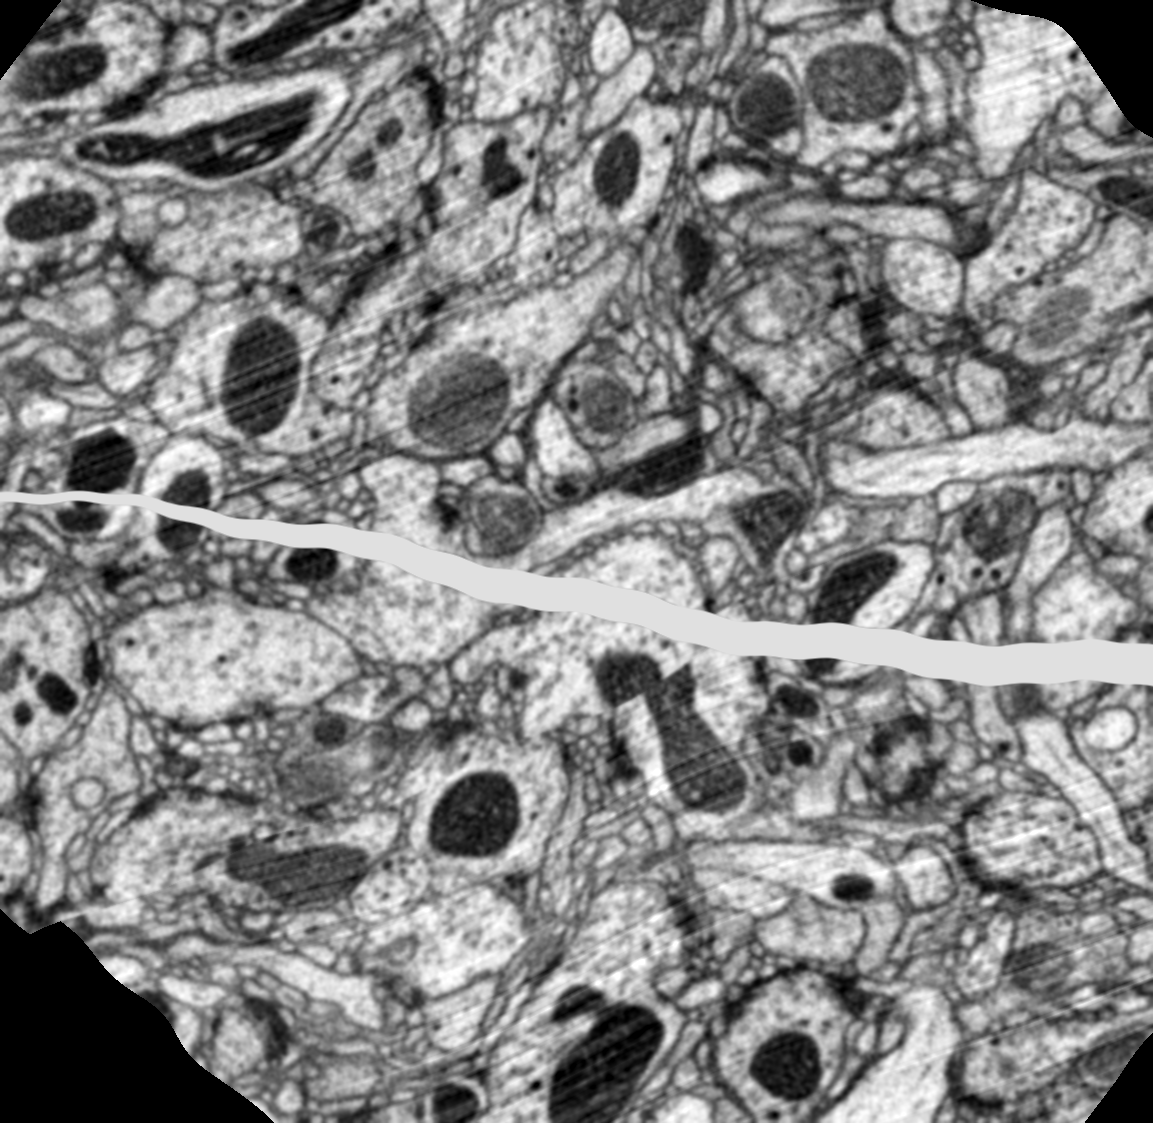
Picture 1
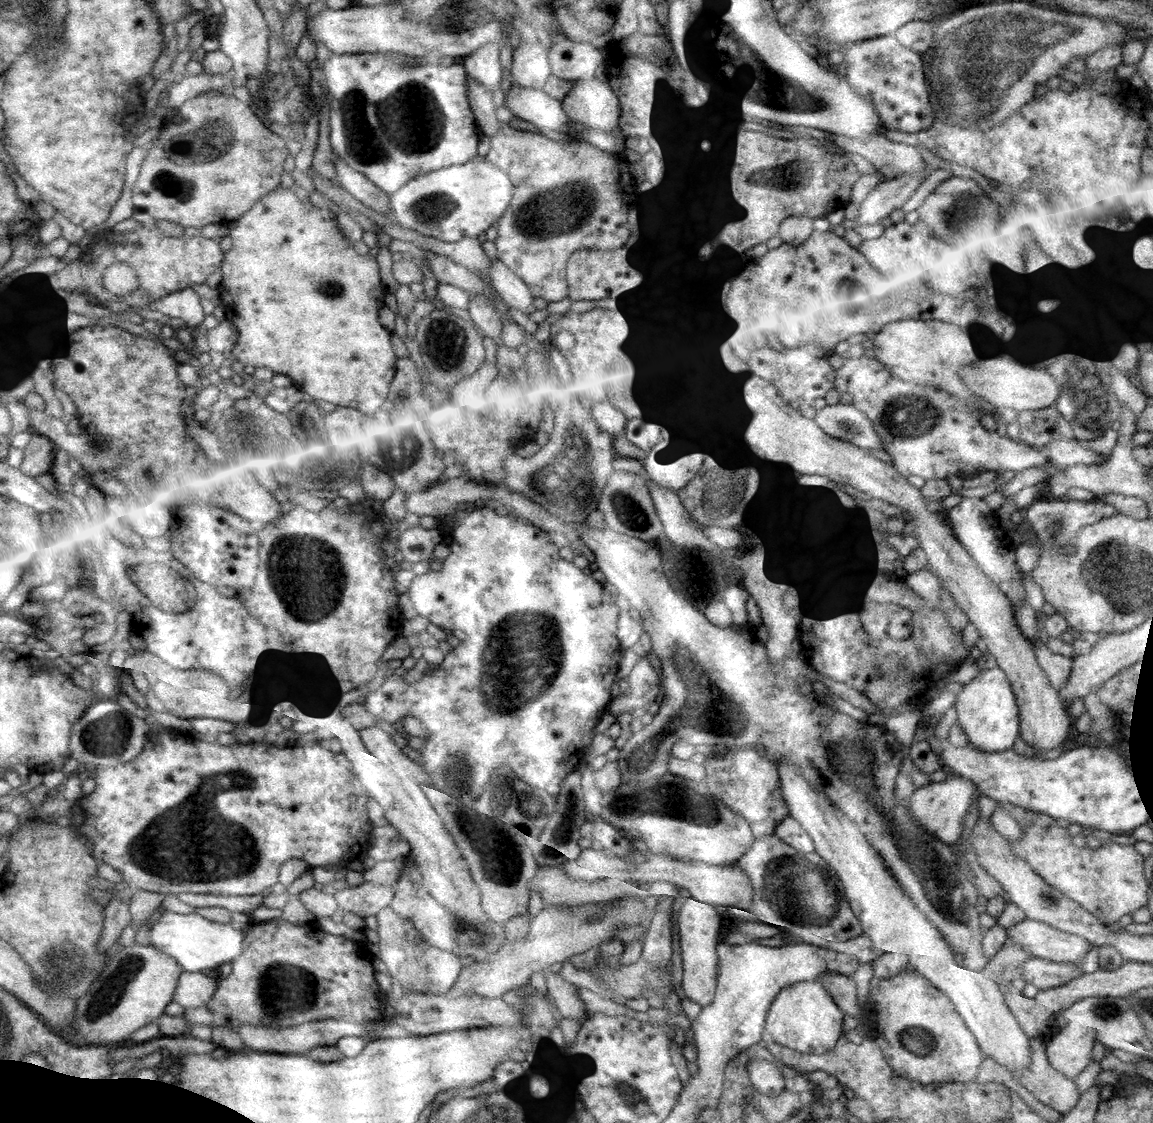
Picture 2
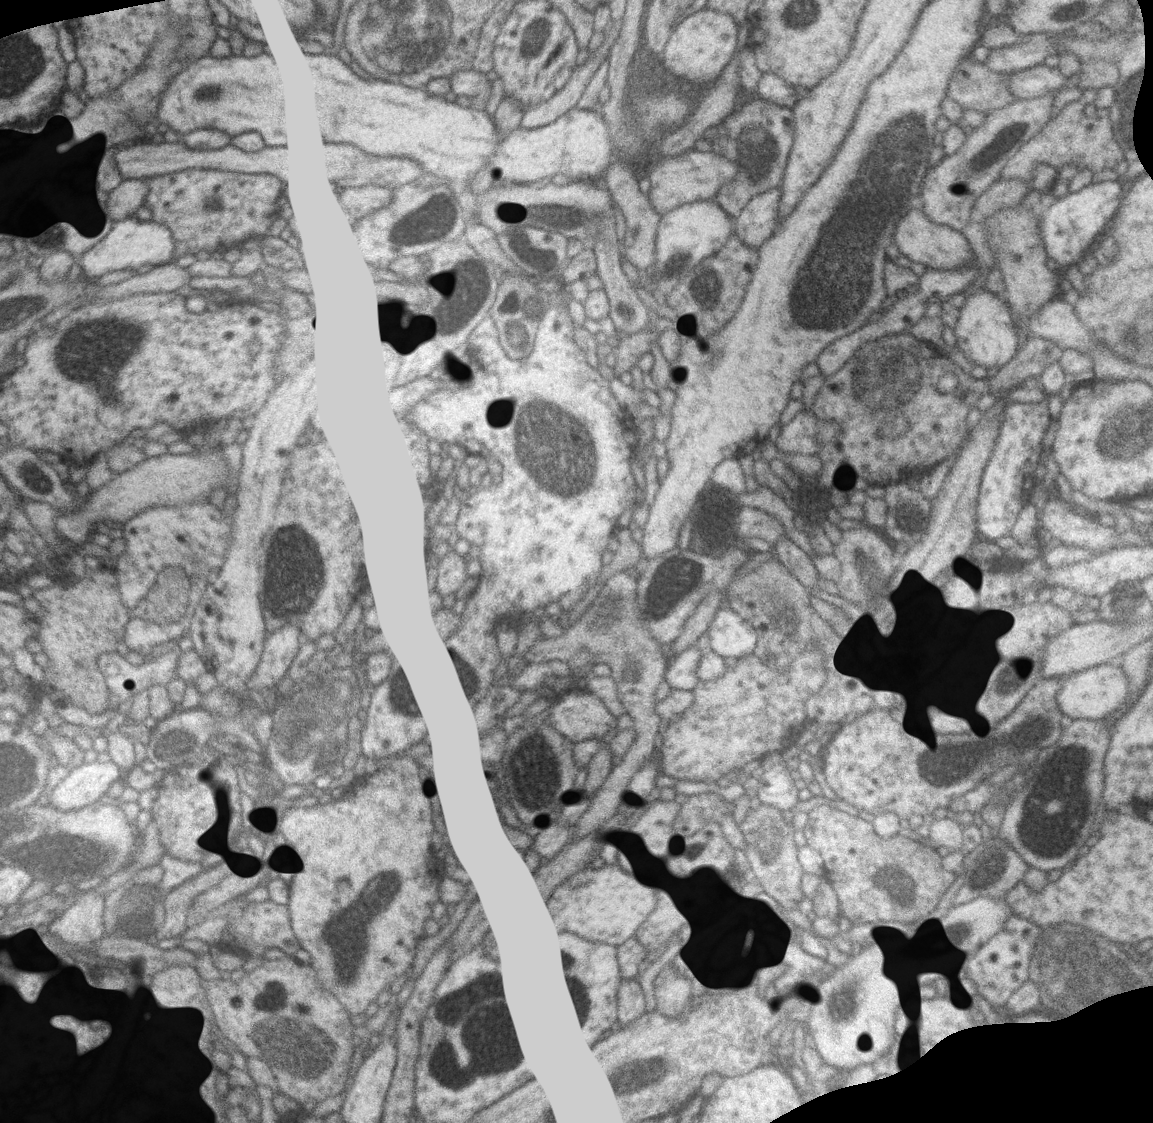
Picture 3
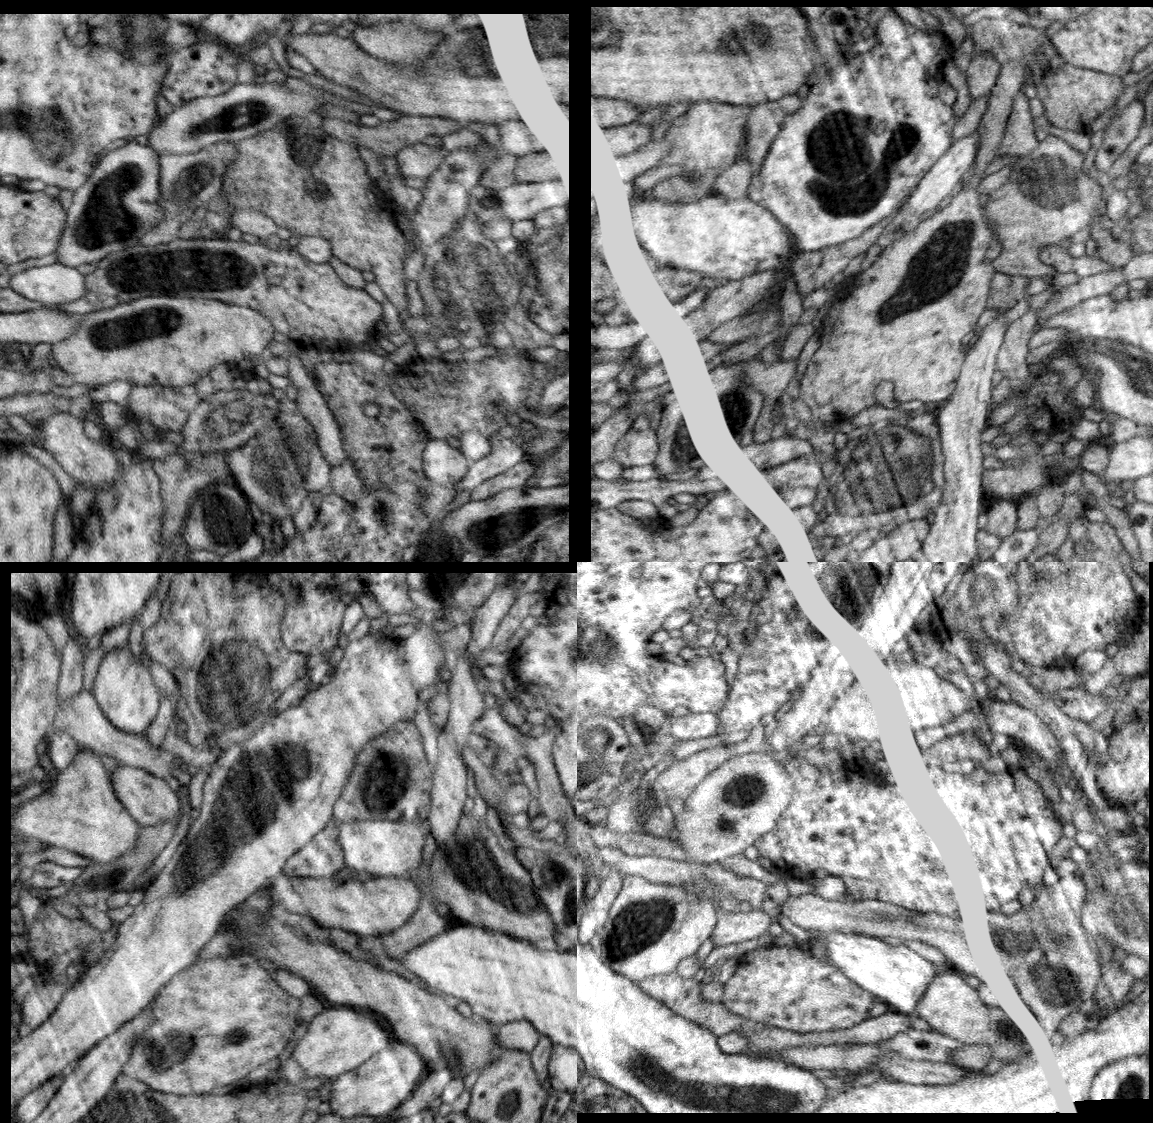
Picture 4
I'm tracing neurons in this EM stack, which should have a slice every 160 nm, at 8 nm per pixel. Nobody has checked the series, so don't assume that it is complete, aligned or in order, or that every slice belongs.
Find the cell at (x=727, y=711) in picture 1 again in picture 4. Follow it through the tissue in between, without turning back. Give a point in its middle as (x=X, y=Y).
(x=628, y=565)

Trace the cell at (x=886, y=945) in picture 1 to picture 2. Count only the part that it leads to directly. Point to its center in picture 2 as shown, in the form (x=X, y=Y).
(x=558, y=933)

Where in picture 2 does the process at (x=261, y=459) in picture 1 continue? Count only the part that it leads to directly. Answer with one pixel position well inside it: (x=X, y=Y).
(x=515, y=293)

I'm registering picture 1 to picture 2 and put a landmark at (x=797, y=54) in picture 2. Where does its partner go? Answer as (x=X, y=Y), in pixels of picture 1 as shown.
(x=272, y=75)

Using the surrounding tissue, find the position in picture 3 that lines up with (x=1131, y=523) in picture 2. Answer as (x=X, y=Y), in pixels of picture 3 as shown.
(x=1143, y=482)

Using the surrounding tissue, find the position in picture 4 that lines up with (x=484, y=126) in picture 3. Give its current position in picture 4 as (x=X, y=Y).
(x=576, y=1035)

